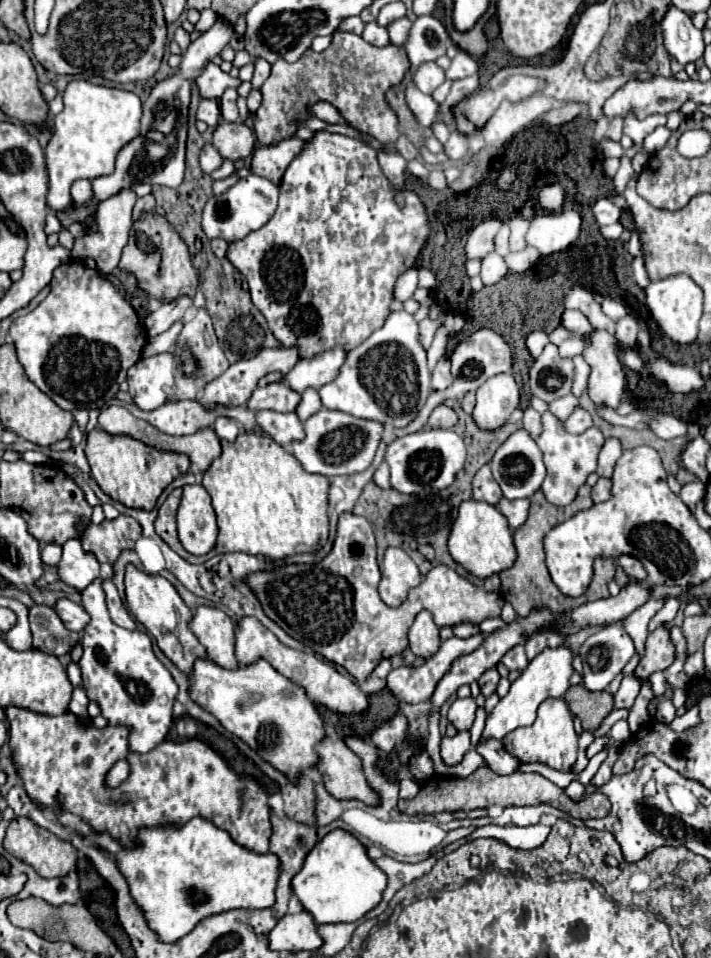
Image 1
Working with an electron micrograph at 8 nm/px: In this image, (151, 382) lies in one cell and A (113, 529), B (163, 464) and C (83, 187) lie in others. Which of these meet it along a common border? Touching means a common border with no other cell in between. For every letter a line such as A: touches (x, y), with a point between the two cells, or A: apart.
A: apart
B: apart
C: apart

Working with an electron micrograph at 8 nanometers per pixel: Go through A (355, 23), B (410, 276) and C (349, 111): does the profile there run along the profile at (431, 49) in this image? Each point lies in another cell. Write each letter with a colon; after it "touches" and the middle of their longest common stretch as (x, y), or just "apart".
A: apart
B: apart
C: touches (407, 58)

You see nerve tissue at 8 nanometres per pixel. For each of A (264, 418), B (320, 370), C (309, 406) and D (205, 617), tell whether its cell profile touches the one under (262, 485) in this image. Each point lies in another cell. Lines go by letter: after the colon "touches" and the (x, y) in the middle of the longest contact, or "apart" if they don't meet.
A: touches (271, 439)
B: apart
C: apart
D: apart

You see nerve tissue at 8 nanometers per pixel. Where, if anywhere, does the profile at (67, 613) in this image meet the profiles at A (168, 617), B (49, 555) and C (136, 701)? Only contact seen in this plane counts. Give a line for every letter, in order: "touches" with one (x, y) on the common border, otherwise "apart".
A: apart
B: apart
C: touches (87, 614)

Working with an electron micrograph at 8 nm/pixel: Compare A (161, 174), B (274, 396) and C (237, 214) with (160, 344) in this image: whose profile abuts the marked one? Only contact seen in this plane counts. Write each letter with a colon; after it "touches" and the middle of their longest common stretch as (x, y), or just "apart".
A: apart
B: apart
C: apart

